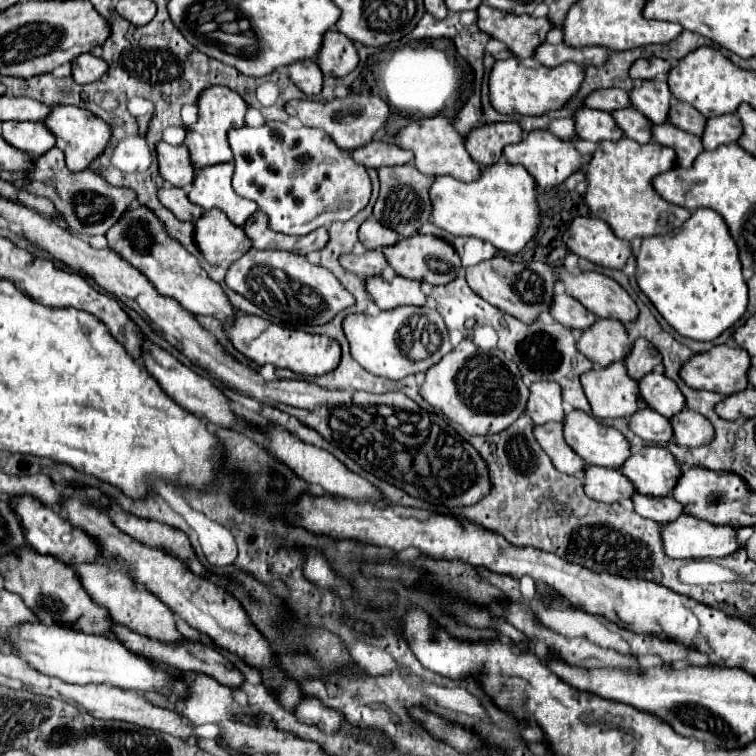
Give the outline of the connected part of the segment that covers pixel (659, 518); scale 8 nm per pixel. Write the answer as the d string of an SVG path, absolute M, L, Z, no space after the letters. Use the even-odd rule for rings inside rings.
M637 494L637 500L633 500L635 512L643 518L655 520L659 524L675 522L683 512L683 504L679 504L675 498L667 496L665 500L653 500L653 496L641 496Z

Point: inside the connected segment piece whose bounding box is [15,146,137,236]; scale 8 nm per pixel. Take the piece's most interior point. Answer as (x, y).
(90, 204)

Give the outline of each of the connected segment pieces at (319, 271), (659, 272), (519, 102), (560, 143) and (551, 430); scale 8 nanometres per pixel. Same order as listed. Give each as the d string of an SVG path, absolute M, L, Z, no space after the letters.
M251 248L241 260L229 266L225 282L231 290L263 308L275 320L287 326L319 326L331 322L341 310L355 304L355 298L323 266L311 264L305 256L285 250Z
M699 208L691 214L691 218L677 230L665 236L645 238L639 254L635 256L637 262L637 282L639 288L647 294L653 306L661 312L661 316L681 334L693 340L715 340L727 328L731 328L747 310L749 296L747 284L741 274L739 250L735 240L729 234L725 220L707 208Z
M517 58L497 60L489 78L491 104L501 114L543 116L551 110L561 110L579 92L583 80L585 80L585 68L573 62L557 68L541 66L539 70L531 70L525 68Z
M533 130L529 132L523 142L519 144L509 144L505 148L505 158L509 164L521 164L527 168L527 172L537 180L539 190L547 186L559 186L563 184L571 174L581 170L583 166L589 164L591 156L589 154L579 154L573 140L561 140L553 136L549 130Z
M549 422L549 424L543 424L543 426L535 426L535 436L537 436L537 442L541 444L541 448L545 448L553 466L559 472L565 472L565 474L571 474L571 476L581 476L583 474L587 464L565 442L563 424Z

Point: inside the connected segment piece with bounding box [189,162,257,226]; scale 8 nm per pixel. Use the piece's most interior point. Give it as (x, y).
(212, 188)

